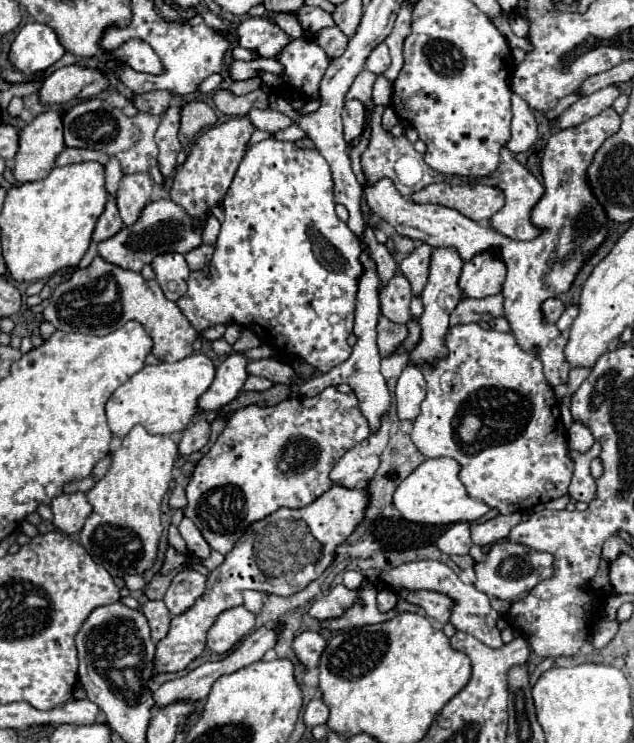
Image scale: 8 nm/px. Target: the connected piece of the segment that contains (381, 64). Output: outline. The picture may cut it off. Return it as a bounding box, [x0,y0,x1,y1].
[367,43,391,75]

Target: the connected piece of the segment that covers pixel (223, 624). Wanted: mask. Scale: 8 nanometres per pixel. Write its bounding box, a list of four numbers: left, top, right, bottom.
[207,605,255,653]

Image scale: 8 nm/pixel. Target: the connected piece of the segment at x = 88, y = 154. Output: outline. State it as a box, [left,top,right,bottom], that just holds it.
[57,149,109,167]

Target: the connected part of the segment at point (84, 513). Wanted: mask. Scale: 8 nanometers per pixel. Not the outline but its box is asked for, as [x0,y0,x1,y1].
[53,493,93,533]

